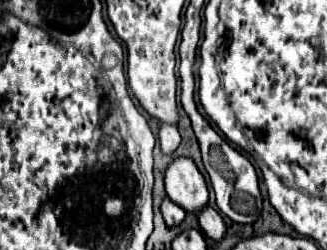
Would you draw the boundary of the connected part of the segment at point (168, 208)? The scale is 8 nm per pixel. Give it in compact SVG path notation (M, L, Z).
M163 199L161 203L161 213L163 213L163 219L167 223L167 227L173 227L173 225L179 225L183 219L185 219L185 211L183 207L179 207L177 203L173 203L171 199Z

